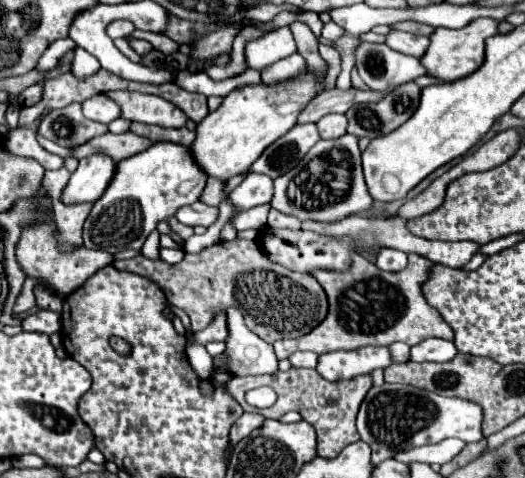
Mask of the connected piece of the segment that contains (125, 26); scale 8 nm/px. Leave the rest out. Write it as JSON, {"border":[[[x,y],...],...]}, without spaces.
{"border":[[[111,21],[107,25],[107,33],[111,39],[119,39],[119,37],[127,37],[135,31],[135,27],[131,25],[131,21]]]}

